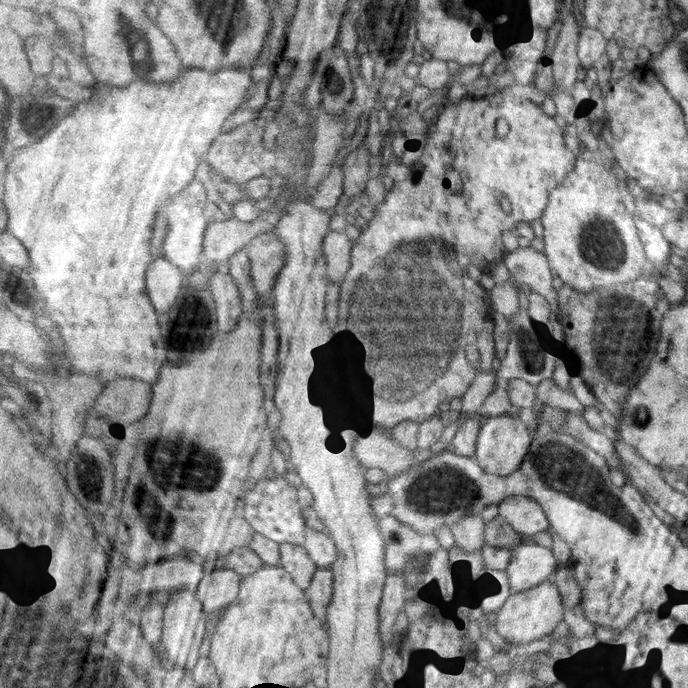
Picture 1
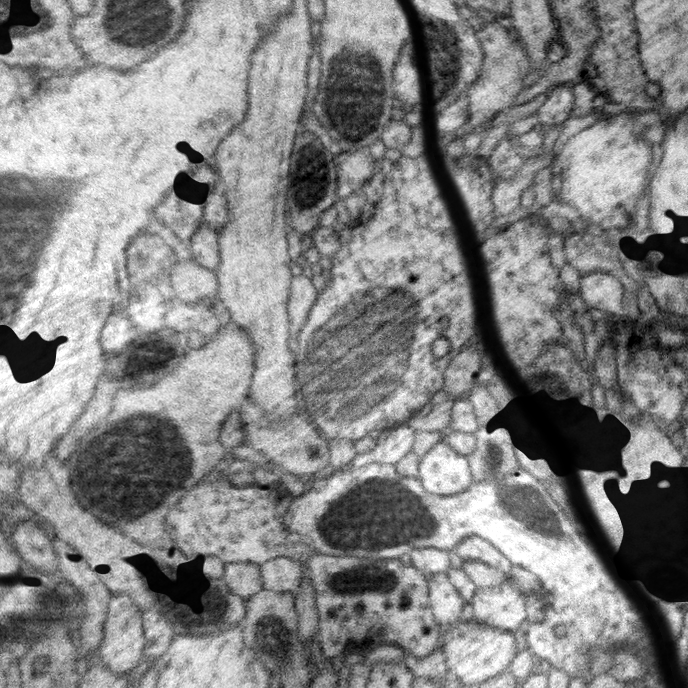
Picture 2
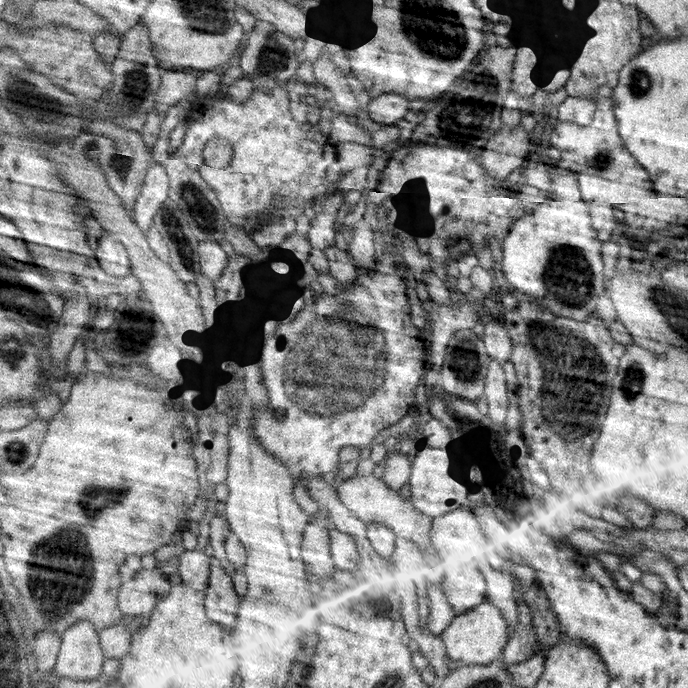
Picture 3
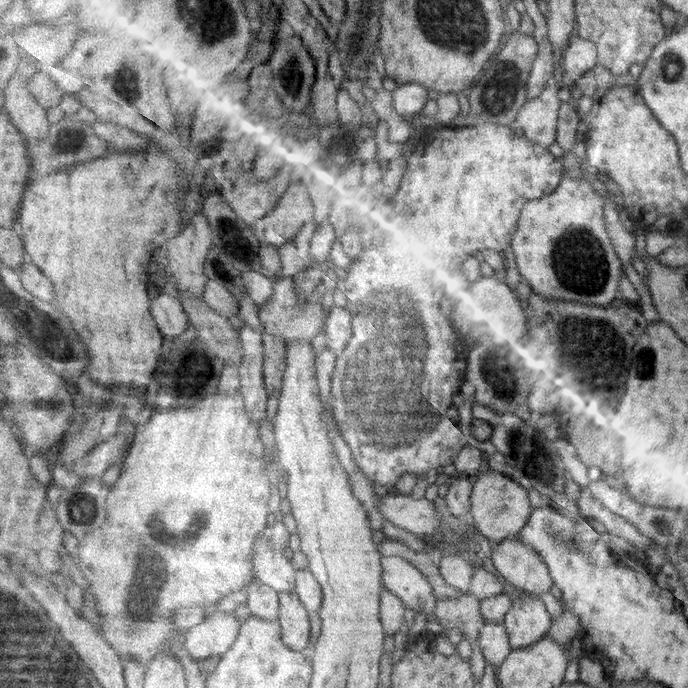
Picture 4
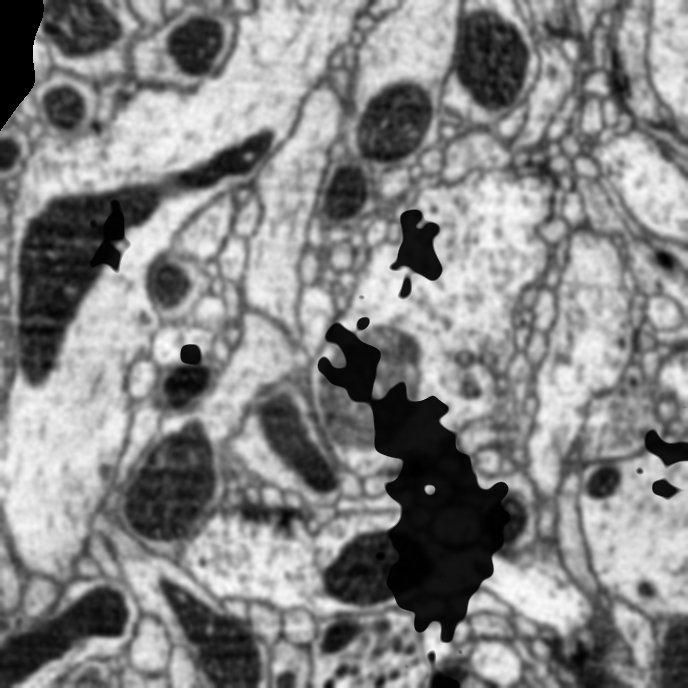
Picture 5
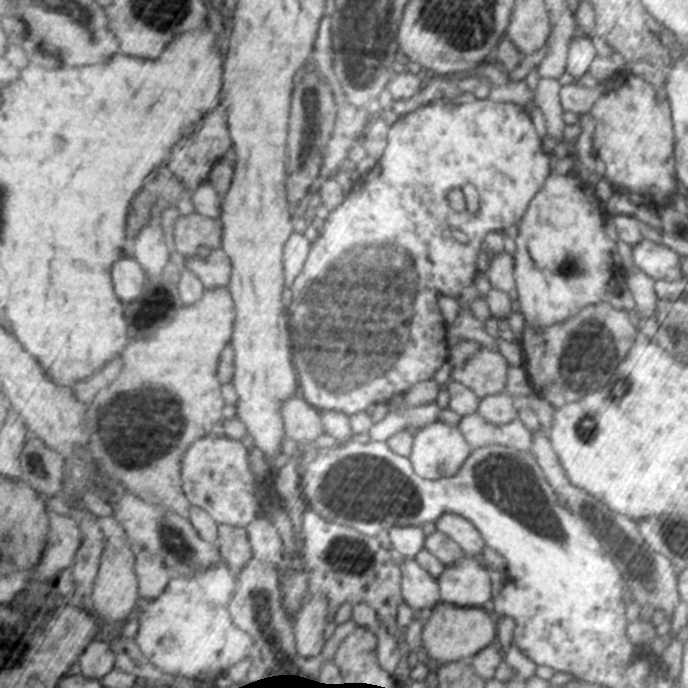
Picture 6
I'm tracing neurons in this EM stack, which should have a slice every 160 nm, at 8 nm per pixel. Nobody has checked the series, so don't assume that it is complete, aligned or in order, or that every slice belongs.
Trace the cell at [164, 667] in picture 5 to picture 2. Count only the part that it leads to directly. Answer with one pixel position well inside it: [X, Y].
[124, 646]

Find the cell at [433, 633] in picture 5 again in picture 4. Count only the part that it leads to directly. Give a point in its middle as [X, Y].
[495, 641]

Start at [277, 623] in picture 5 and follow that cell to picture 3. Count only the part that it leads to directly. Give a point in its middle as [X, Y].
[222, 603]

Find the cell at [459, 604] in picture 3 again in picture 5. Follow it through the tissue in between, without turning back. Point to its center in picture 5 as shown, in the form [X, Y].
[496, 662]

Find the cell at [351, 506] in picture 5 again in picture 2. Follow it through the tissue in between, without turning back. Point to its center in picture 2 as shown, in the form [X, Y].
[396, 448]

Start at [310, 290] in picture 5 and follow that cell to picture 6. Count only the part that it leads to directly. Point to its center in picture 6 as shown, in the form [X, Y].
[298, 248]

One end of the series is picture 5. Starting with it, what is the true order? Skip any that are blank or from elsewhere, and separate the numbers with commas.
5, 2, 6, 1, 4, 3

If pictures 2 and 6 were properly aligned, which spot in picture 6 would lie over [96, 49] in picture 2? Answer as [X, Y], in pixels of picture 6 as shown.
[112, 35]

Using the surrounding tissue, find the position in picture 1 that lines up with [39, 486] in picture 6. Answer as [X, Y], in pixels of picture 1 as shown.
[103, 520]

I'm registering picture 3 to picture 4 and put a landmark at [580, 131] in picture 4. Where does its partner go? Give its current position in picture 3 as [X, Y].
[550, 154]

